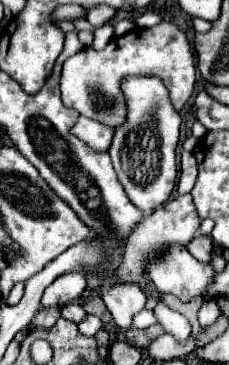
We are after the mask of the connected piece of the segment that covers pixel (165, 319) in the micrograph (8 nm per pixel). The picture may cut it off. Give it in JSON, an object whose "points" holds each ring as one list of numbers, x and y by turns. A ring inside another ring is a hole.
{"points":[[161,301,157,303,157,307,153,309,153,313,155,313,155,317,157,317,157,323,161,323,163,329,165,329,167,333,171,333,173,337,177,337,179,341,185,341,185,339,191,335,191,325,189,325,189,321,187,321,181,313,177,313,177,311,169,309,167,305,163,305]]}

